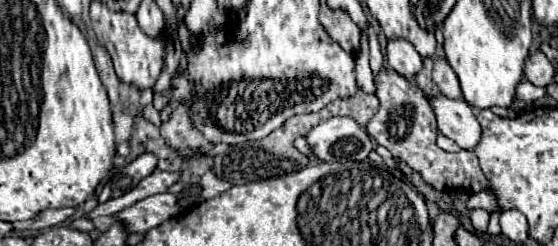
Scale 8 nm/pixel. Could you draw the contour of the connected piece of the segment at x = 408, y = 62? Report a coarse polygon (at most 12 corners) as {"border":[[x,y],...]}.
{"border":[[403,38],[387,40],[389,66],[413,78],[421,56]]}

